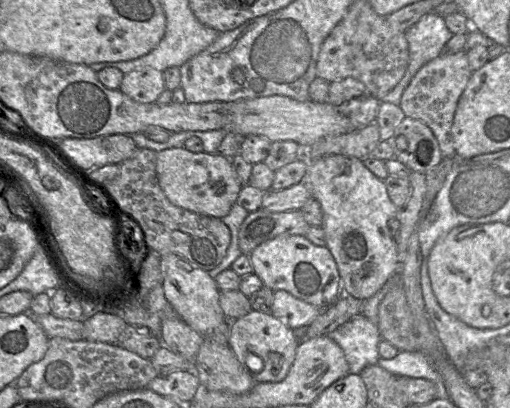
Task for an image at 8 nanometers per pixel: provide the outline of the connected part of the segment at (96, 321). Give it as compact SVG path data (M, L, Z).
M100 312L83 321L83 340L114 344L126 327L118 315Z

